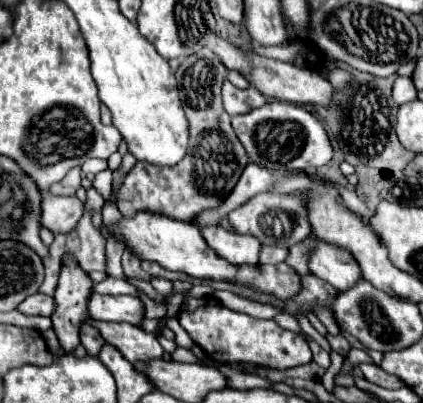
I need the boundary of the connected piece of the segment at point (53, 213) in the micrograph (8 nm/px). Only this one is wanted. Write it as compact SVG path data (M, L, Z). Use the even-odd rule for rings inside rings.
M43 195L39 223L51 233L69 233L83 213L83 203L77 197Z

